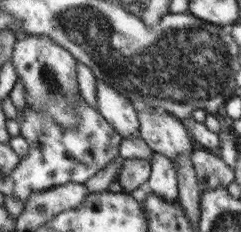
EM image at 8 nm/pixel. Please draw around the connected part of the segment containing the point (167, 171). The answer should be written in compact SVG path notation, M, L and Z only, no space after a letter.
M156 151L152 156L150 161L152 170L147 181L150 191L160 195L166 201L178 201L178 179L175 162Z

